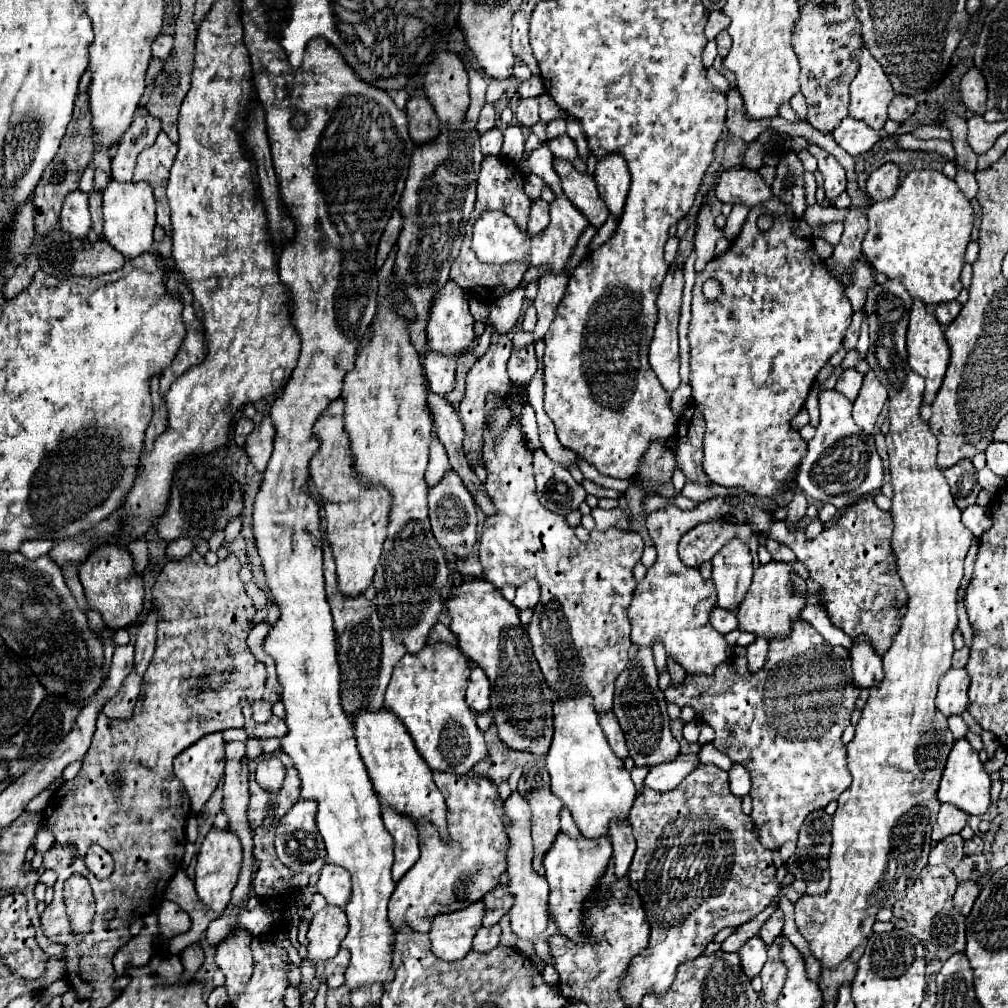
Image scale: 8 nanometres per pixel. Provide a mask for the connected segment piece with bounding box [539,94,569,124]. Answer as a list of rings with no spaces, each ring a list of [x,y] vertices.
[[[543,94],[541,98],[539,98],[539,112],[541,112],[541,120],[547,124],[547,122],[551,122],[551,120],[557,120],[557,118],[569,118],[569,114],[563,110],[563,108],[559,108],[547,94]]]

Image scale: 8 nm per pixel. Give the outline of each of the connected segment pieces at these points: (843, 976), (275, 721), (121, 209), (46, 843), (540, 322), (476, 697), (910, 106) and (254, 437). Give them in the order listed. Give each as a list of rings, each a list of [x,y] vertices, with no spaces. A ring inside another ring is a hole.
[[[845,960],[839,968],[831,968],[831,970],[823,970],[821,972],[821,978],[819,978],[819,988],[829,994],[835,992],[843,986],[843,984],[851,984],[851,980],[855,978],[855,972],[857,972],[857,964],[851,962],[851,960]]]
[[[271,716],[265,724],[257,724],[257,726],[255,726],[253,736],[261,736],[261,738],[271,738],[271,736],[275,736],[275,738],[279,738],[279,736],[283,736],[283,732],[285,732],[283,720],[277,718],[277,716]]]
[[[109,180],[103,190],[103,218],[105,218],[105,240],[123,252],[127,258],[135,258],[151,250],[153,228],[155,228],[155,198],[147,182],[119,182]]]
[[[41,828],[41,830],[37,832],[37,838],[35,838],[35,844],[33,844],[33,848],[35,848],[35,852],[43,854],[45,850],[49,850],[49,848],[51,848],[51,844],[53,844],[53,842],[55,842],[53,834],[51,834],[47,828]]]
[[[543,274],[539,278],[539,292],[533,302],[533,306],[537,308],[537,326],[533,330],[535,342],[539,342],[547,334],[555,318],[555,310],[567,288],[567,282],[569,282],[569,274]]]
[[[469,660],[469,680],[467,680],[467,704],[473,712],[485,712],[489,708],[491,686],[485,672]]]
[[[897,94],[889,104],[889,118],[895,122],[903,122],[915,112],[915,108],[917,108],[917,100],[913,96]]]
[[[265,416],[255,430],[247,436],[245,442],[245,452],[249,456],[249,462],[255,466],[255,470],[261,474],[267,468],[267,462],[271,458],[273,452],[273,432],[275,428],[271,428],[271,418]]]

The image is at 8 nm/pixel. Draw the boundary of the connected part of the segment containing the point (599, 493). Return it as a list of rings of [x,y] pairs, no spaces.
[[[587,479],[583,481],[582,485],[585,488],[587,494],[594,495],[599,499],[603,498],[604,496],[606,498],[617,499],[621,495],[619,492],[616,492],[615,490],[604,488]]]

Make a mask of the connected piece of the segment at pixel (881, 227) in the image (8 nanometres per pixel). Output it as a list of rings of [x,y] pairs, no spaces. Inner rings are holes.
[[[911,170],[907,178],[899,184],[893,198],[875,202],[869,212],[869,230],[863,238],[863,256],[869,260],[869,264],[885,274],[887,278],[897,278],[907,288],[911,298],[921,300],[929,306],[935,306],[939,302],[955,300],[961,292],[959,274],[965,264],[965,248],[969,244],[971,228],[973,228],[973,208],[969,200],[963,196],[955,180],[947,178],[939,170]]]

